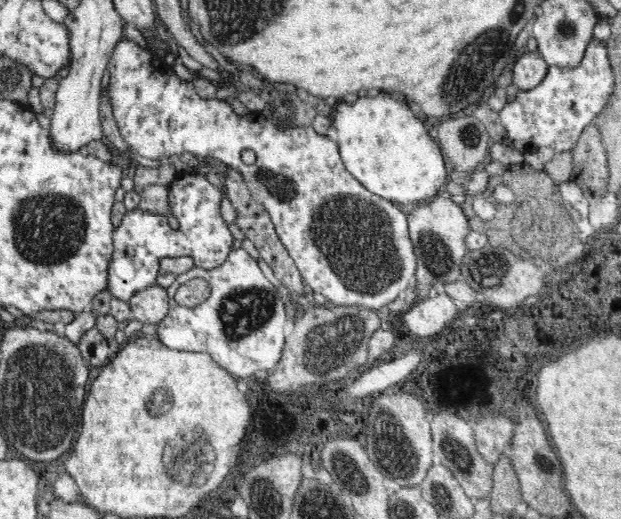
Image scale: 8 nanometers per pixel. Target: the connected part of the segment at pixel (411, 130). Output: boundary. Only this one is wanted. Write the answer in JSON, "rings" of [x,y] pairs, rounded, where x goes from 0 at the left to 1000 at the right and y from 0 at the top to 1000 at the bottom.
{"rings":[[[609,177],[605,185],[576,185],[570,200],[544,197],[538,216],[538,247],[544,254],[543,279],[554,320],[570,343],[594,368],[623,387],[646,397],[670,397],[676,387],[692,385],[709,374],[721,351],[721,312],[702,270],[696,270],[689,247],[676,227],[667,224],[654,189],[639,181]]]}

